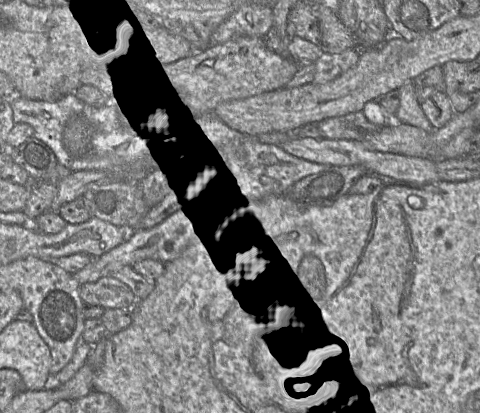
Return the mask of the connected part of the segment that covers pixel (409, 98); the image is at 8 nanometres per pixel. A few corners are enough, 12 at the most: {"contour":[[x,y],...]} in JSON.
{"contour":[[414,82],[398,91],[393,120],[431,133],[434,129],[416,98]]}

